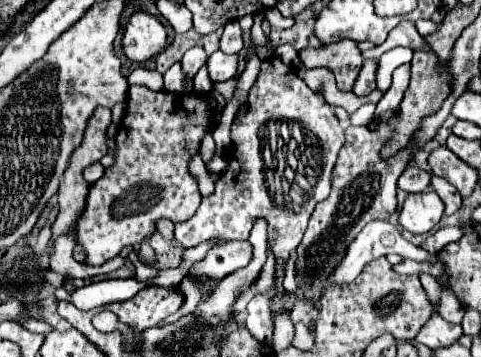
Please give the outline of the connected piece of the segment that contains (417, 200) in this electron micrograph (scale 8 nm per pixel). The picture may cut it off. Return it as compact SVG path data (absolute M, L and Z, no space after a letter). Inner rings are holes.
M426 189L416 195L408 195L400 209L400 225L410 233L428 233L432 231L444 213L444 203L436 191Z

